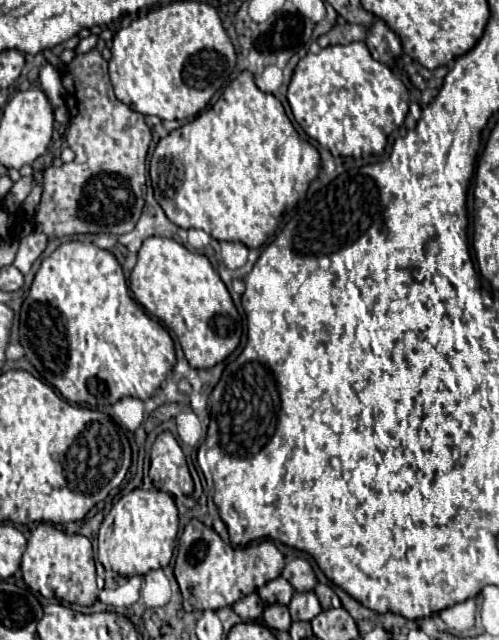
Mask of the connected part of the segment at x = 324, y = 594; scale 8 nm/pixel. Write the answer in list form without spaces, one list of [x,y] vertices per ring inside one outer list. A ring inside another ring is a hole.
[[[316,585],[314,593],[318,595],[318,601],[322,605],[322,609],[332,609],[332,607],[340,607],[340,599],[336,597],[336,593],[328,587],[328,585]]]

